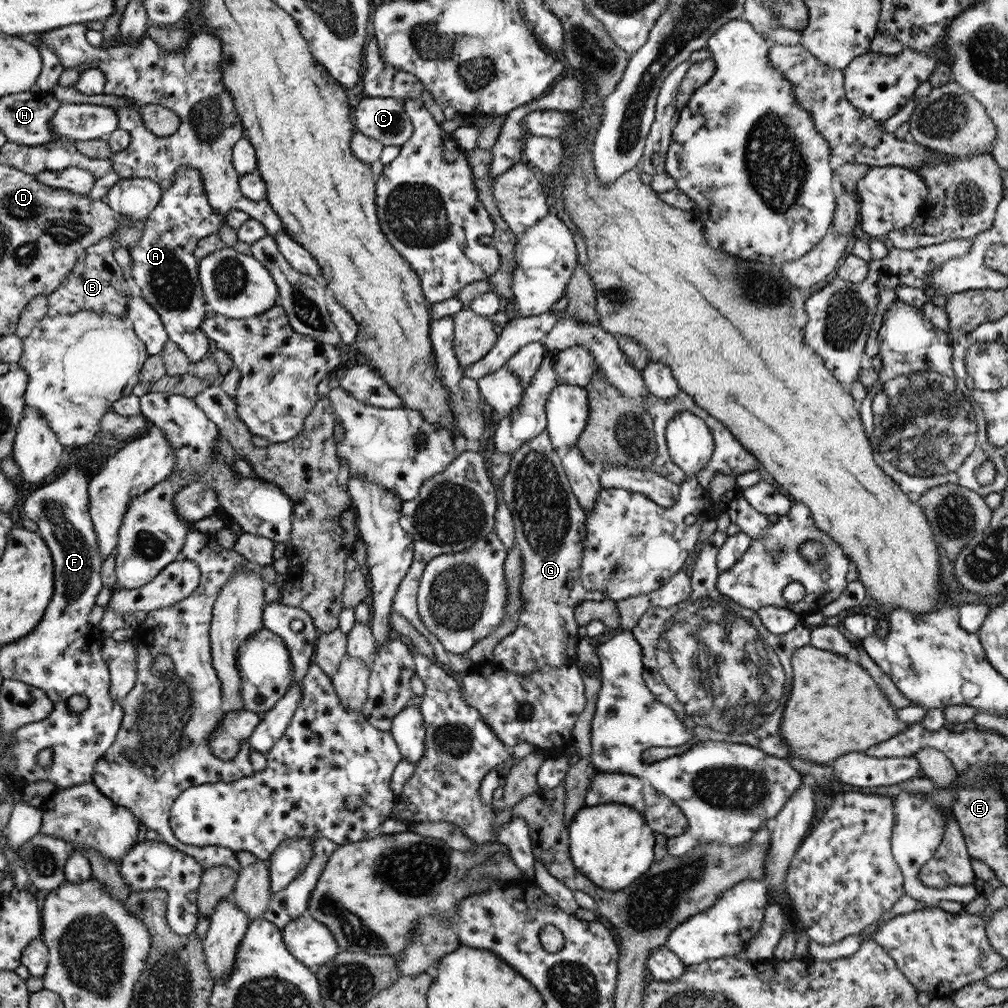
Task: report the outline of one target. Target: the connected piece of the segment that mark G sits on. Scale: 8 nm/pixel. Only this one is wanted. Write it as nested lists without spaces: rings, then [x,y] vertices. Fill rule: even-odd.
[[[548,431],[532,438],[520,446],[509,465],[509,472],[501,481],[500,490],[504,504],[512,513],[516,544],[520,547],[523,579],[521,580],[521,597],[525,605],[520,613],[518,626],[506,638],[502,638],[493,652],[493,662],[521,676],[529,676],[531,670],[542,668],[543,664],[552,666],[573,664],[576,658],[578,623],[575,608],[579,603],[606,600],[607,596],[599,590],[589,591],[582,586],[580,558],[585,551],[586,512],[574,497],[569,478],[562,466],[559,452],[554,449]]]

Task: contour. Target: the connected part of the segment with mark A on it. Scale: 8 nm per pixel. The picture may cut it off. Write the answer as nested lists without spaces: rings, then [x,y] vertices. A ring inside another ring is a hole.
[[[181,166],[175,172],[175,181],[166,185],[162,200],[150,216],[143,222],[144,233],[136,246],[128,248],[132,257],[132,278],[137,282],[142,296],[158,311],[163,325],[170,335],[170,340],[175,342],[180,350],[187,354],[191,362],[200,362],[210,352],[210,339],[202,329],[203,320],[207,317],[204,310],[204,296],[200,282],[198,282],[199,262],[195,249],[199,241],[209,234],[217,233],[224,219],[220,216],[209,202],[204,192],[200,173],[192,166]]]

